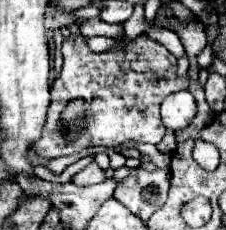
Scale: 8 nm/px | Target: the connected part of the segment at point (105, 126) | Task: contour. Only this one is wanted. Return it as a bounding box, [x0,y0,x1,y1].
[35,34,189,158]

